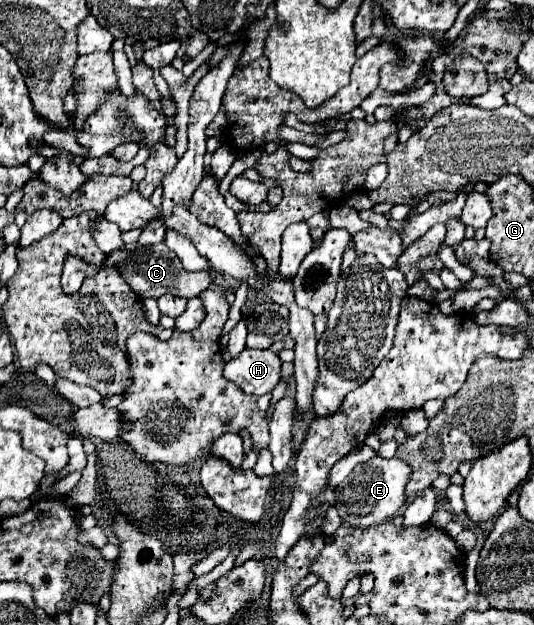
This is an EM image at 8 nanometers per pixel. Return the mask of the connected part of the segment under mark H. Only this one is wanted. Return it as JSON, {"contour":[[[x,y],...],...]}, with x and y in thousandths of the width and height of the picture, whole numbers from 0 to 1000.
{"contour":[[[459,557],[444,573],[421,582],[418,602],[444,614],[459,630],[493,634],[522,611],[526,576],[507,560]]]}

